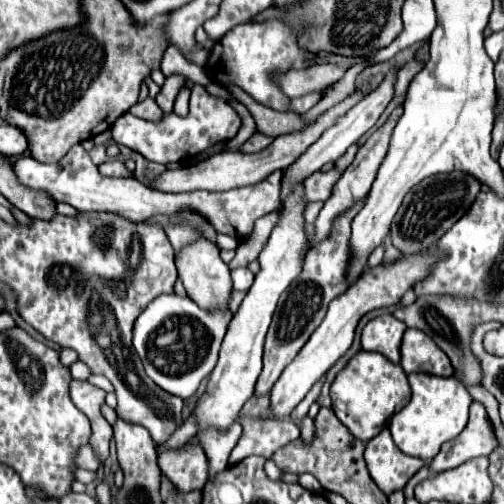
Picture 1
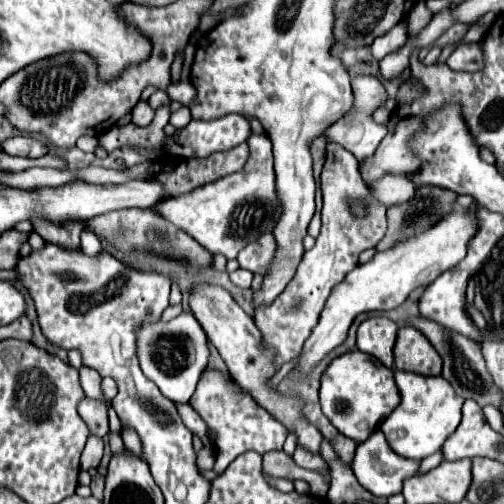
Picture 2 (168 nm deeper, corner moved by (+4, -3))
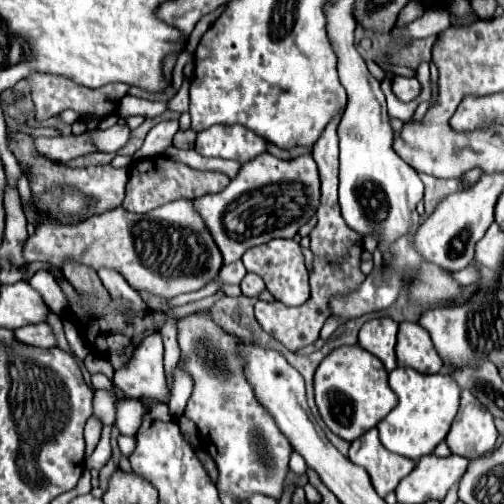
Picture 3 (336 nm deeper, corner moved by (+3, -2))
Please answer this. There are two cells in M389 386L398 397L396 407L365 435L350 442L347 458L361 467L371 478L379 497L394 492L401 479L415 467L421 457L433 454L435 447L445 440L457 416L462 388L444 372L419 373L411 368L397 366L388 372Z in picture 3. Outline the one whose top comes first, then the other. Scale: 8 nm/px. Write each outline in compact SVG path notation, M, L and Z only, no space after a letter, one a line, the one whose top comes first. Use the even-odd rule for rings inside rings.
M397 366L388 372L389 386L398 397L396 407L376 425L381 443L391 453L397 453L412 461L433 454L435 447L445 440L451 424L457 416L462 388L444 372L419 373L411 368Z
M376 428L365 432L365 435L362 435L359 439L354 439L353 442L350 442L347 458L366 471L369 478L371 478L373 488L381 498L386 497L388 493L394 492L401 479L409 475L417 466L417 462L388 451L381 443L378 429Z

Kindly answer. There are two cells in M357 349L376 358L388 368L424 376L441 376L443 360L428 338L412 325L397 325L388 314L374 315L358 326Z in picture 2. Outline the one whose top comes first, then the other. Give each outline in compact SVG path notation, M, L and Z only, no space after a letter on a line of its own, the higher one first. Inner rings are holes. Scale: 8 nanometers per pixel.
M388 314L367 318L358 326L357 349L393 369L393 348L399 327Z
M401 325L393 348L394 364L398 370L424 376L441 376L443 360L428 338L415 326Z

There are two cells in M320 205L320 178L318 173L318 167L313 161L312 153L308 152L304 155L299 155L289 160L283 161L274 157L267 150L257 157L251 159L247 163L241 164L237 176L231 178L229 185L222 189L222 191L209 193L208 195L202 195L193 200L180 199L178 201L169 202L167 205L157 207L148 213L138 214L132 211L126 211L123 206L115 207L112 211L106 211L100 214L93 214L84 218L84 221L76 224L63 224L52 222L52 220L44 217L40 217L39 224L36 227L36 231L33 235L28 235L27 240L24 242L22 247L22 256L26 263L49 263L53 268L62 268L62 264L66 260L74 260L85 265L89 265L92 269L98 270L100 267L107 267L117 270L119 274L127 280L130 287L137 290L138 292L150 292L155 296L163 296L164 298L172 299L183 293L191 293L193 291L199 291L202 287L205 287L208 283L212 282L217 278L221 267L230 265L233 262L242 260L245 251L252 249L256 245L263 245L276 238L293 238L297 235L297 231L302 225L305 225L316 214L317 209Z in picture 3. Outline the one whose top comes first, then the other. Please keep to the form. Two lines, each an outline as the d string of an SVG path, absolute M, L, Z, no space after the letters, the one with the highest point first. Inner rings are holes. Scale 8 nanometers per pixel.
M267 150L247 163L241 164L237 176L231 178L229 185L222 191L202 195L192 200L193 208L201 217L203 224L213 237L223 258L223 264L230 265L242 260L245 251L256 245L263 245L276 238L293 238L302 225L316 214L320 205L320 178L318 167L308 152L283 161Z
M189 199L169 202L142 214L126 211L123 206L119 206L112 211L85 217L84 221L76 224L52 222L41 216L36 231L28 235L23 244L22 256L28 264L49 263L53 268L62 268L66 260L78 261L96 270L100 267L111 268L117 270L130 287L138 292L147 291L168 299L199 291L217 278L224 265L219 248Z

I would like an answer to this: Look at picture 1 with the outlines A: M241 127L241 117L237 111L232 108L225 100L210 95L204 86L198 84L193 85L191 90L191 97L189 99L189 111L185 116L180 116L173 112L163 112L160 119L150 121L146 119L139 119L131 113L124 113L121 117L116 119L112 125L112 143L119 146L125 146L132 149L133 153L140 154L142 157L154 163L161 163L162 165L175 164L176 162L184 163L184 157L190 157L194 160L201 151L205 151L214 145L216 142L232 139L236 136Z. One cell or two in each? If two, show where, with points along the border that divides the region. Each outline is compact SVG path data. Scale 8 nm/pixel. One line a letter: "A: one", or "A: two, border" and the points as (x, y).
A: one

